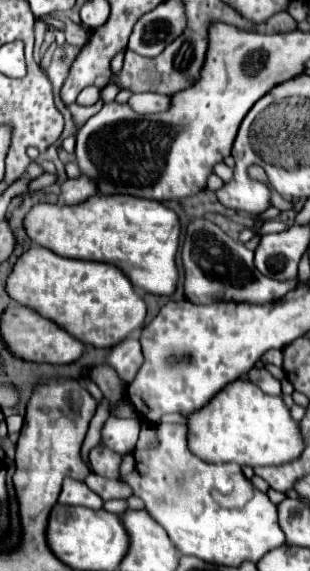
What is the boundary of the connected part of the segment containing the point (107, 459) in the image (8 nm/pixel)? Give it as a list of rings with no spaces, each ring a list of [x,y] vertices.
[[[97,444],[97,446],[89,452],[89,462],[91,462],[91,468],[93,468],[99,476],[103,476],[103,478],[117,478],[121,454],[113,454],[113,452],[109,452],[103,444]]]

